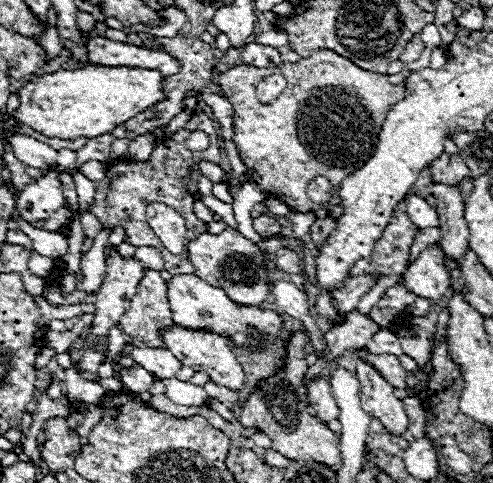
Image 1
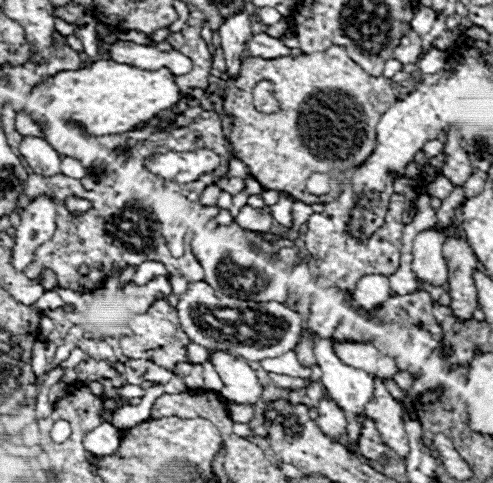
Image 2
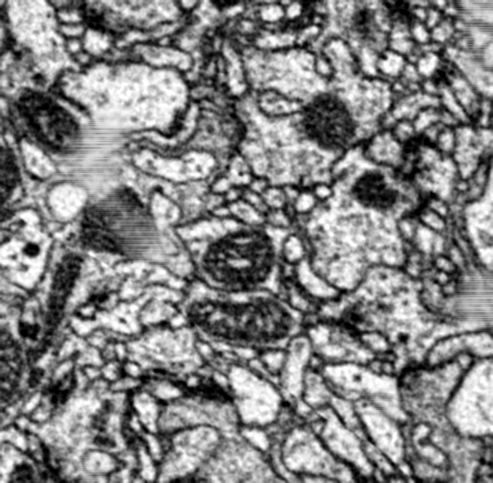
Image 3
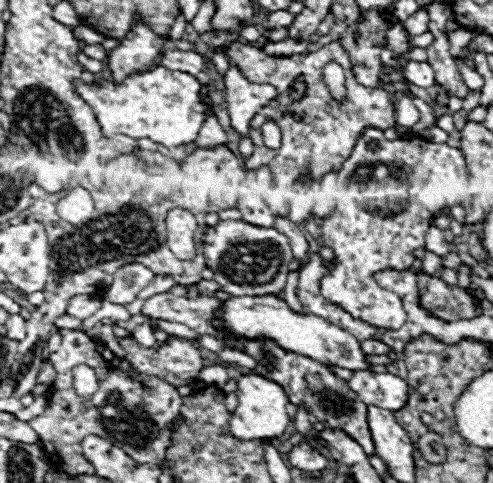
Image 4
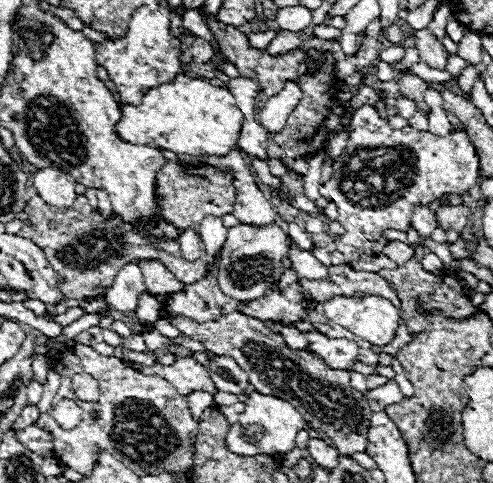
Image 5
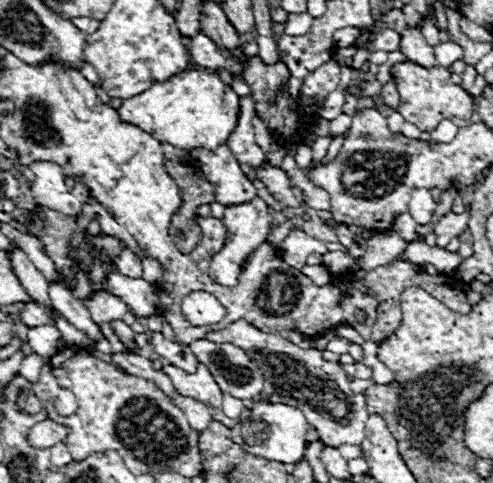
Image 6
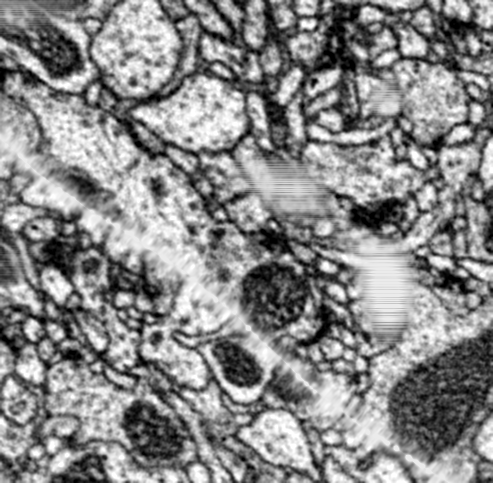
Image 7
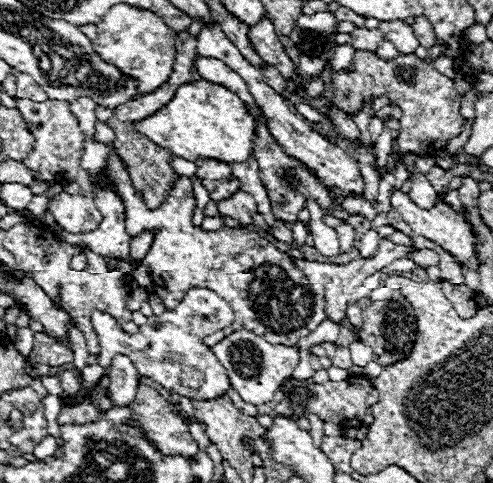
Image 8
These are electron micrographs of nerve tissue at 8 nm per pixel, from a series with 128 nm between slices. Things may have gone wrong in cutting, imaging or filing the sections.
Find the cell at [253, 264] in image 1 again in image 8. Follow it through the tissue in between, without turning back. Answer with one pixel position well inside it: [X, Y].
[241, 208]

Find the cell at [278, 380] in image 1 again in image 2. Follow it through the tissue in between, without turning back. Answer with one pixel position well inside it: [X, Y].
[295, 439]

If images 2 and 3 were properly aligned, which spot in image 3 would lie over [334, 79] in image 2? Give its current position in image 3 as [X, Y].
[331, 76]

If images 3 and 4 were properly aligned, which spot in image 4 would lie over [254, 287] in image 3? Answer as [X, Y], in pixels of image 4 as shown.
[264, 292]

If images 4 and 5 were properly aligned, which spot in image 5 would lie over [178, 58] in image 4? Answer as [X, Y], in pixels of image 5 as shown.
[188, 65]

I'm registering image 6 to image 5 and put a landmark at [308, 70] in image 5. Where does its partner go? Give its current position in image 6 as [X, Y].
[308, 73]

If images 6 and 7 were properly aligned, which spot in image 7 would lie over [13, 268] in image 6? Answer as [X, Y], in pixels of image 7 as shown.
[10, 267]

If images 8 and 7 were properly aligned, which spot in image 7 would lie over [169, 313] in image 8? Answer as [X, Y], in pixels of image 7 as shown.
[164, 316]

